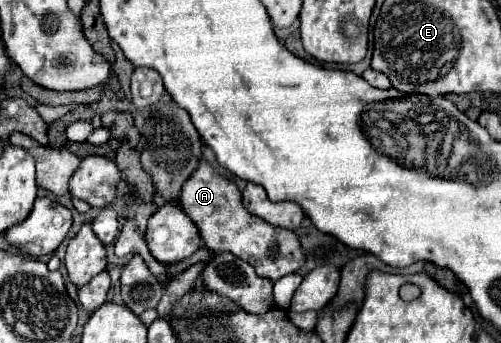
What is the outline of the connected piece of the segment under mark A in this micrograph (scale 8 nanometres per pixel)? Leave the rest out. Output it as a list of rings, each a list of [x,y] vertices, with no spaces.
[[[200,161],[194,175],[184,183],[180,205],[184,213],[200,229],[204,245],[214,253],[230,251],[238,259],[250,263],[260,277],[276,281],[288,273],[296,273],[304,265],[304,249],[294,231],[278,229],[256,215],[250,215],[240,199],[240,191],[232,179],[218,175],[208,161]]]

